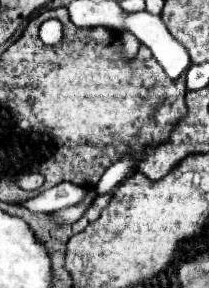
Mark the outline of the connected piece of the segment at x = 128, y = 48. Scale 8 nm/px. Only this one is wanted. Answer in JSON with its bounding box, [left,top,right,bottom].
[119,30,141,60]

